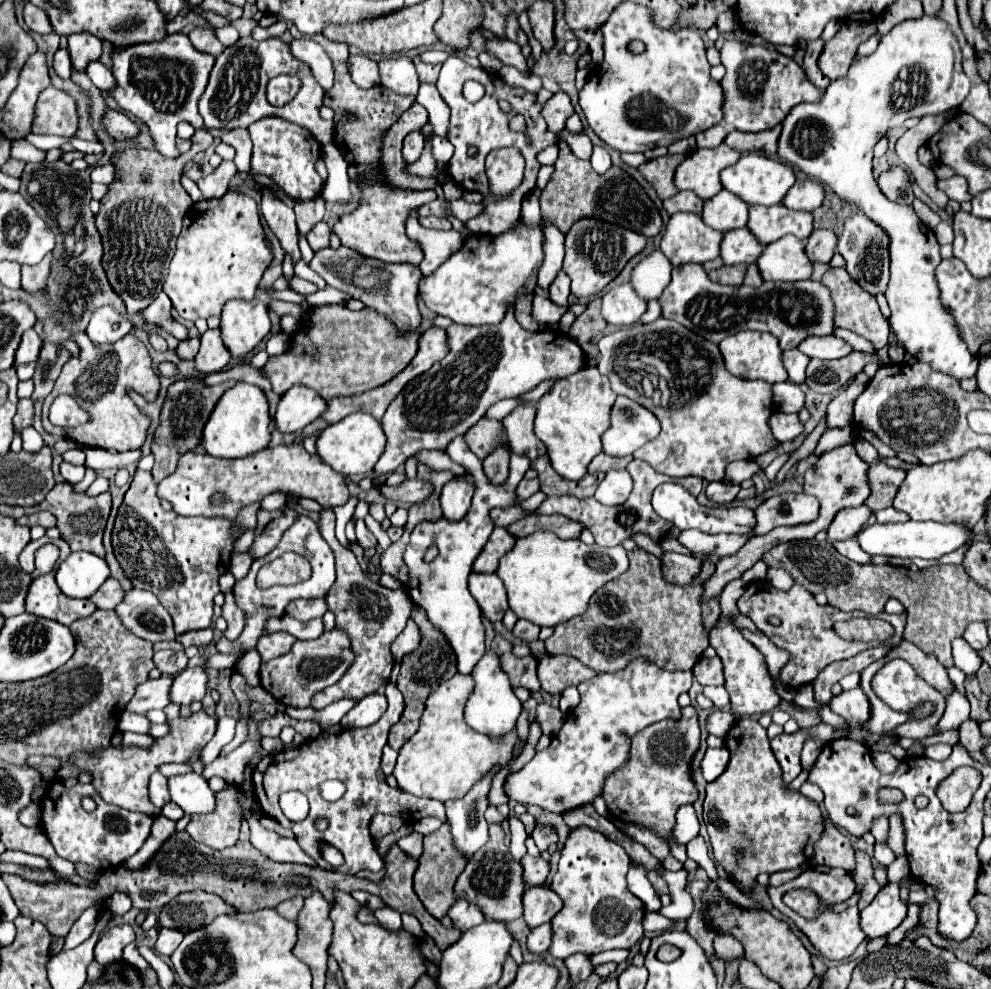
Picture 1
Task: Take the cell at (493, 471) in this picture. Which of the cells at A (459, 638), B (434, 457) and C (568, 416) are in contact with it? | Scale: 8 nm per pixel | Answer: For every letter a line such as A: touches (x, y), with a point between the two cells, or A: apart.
A: touches (490, 478)
B: apart
C: apart

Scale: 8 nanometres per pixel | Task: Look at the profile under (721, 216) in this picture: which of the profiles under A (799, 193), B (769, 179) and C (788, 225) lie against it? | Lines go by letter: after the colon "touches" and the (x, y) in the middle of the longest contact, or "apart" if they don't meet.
A: apart
B: touches (736, 195)
C: touches (747, 216)

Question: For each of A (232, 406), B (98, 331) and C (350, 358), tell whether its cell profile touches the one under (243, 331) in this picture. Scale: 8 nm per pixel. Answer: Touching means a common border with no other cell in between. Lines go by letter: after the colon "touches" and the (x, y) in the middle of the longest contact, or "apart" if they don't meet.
A: apart
B: apart
C: apart

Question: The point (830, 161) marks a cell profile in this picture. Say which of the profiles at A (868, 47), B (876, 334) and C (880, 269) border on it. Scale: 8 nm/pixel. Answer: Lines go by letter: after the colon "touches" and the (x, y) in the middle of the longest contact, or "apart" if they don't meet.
A: touches (873, 51)
B: touches (889, 326)
C: touches (888, 244)

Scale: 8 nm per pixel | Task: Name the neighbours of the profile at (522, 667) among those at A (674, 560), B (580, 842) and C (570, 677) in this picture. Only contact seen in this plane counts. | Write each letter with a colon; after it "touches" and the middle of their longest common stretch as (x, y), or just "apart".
A: apart
B: apart
C: touches (537, 673)

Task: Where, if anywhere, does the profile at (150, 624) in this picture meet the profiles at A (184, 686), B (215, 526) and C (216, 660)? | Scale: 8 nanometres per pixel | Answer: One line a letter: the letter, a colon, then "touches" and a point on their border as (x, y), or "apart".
A: apart
B: touches (161, 604)
C: apart

